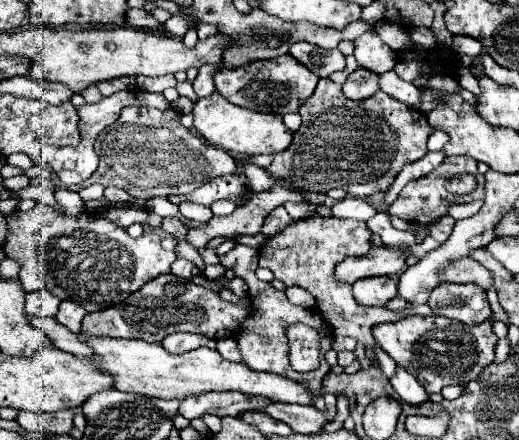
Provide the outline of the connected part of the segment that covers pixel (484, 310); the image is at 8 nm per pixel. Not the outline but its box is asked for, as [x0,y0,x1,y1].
[428,284,492,324]

